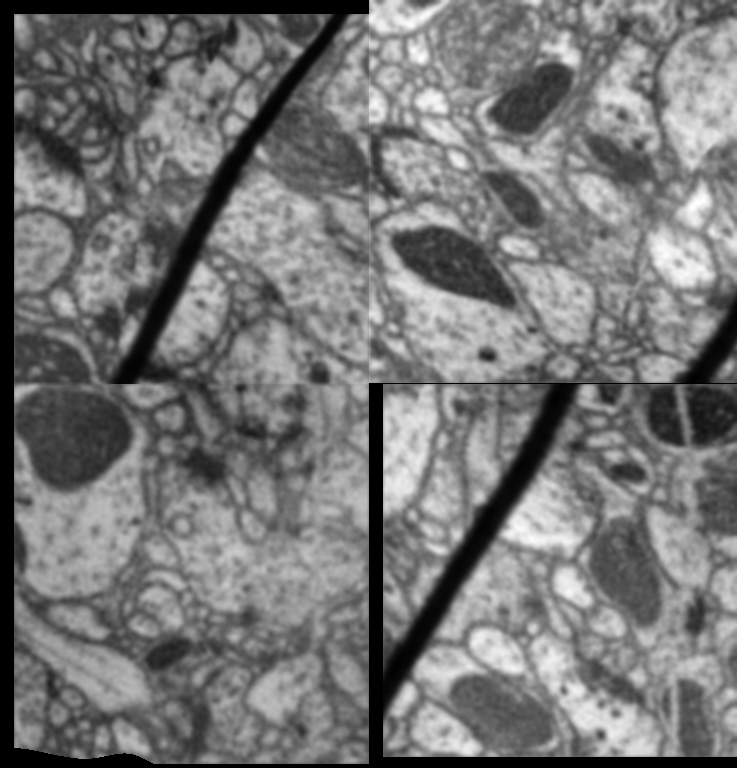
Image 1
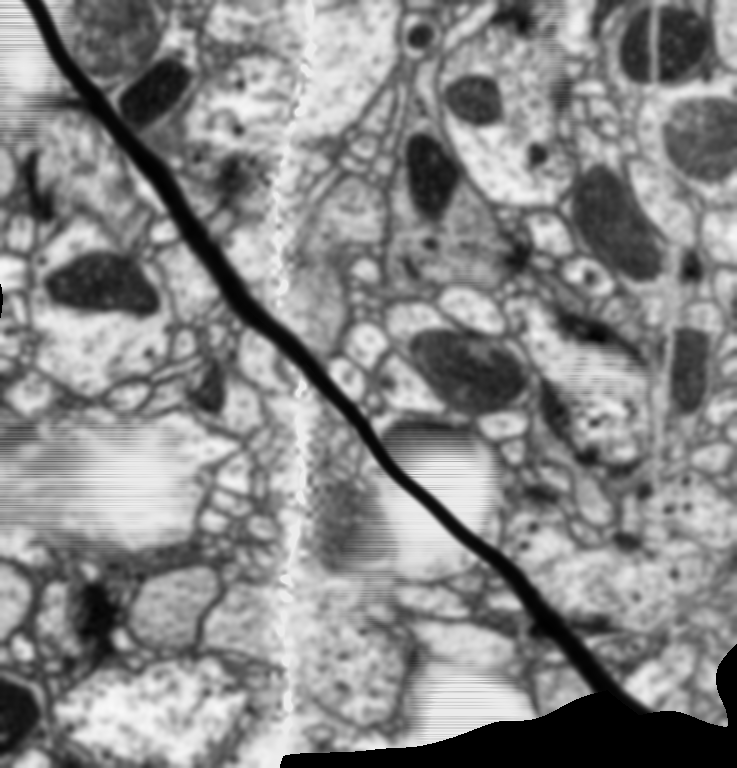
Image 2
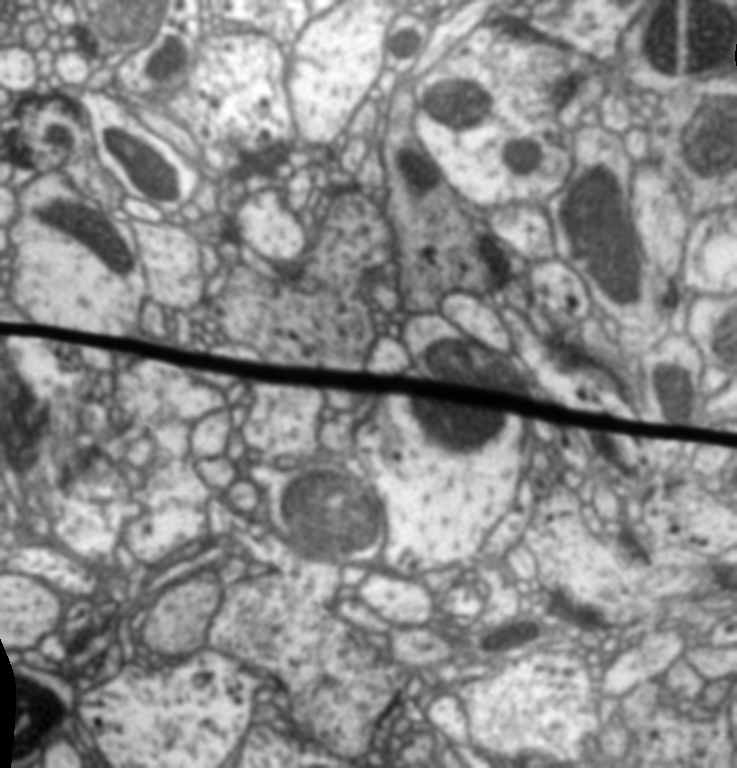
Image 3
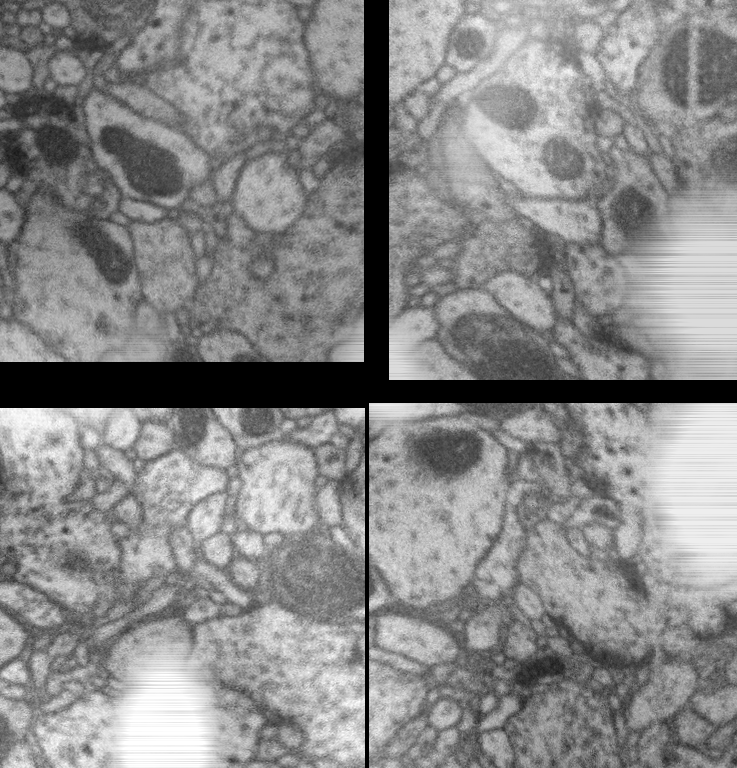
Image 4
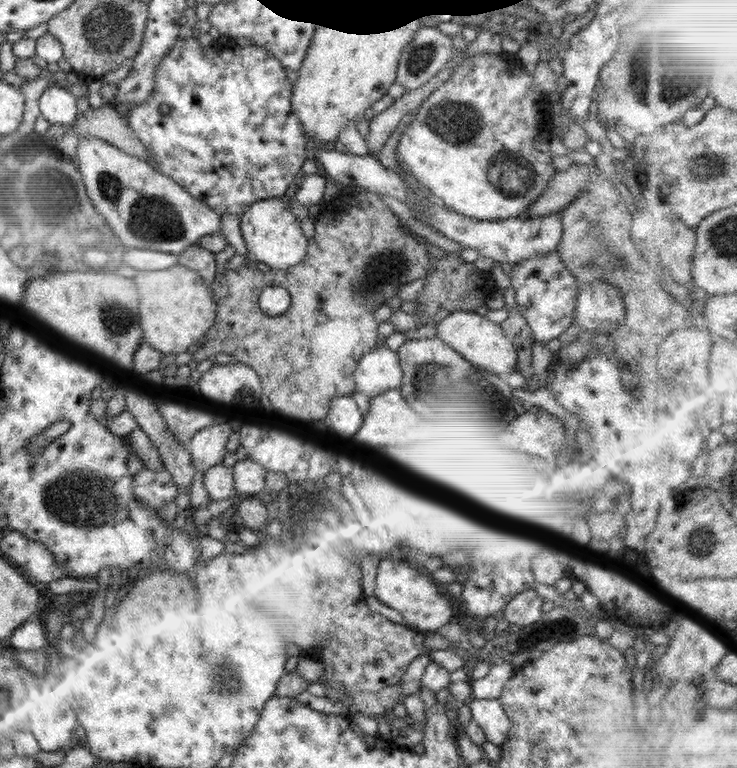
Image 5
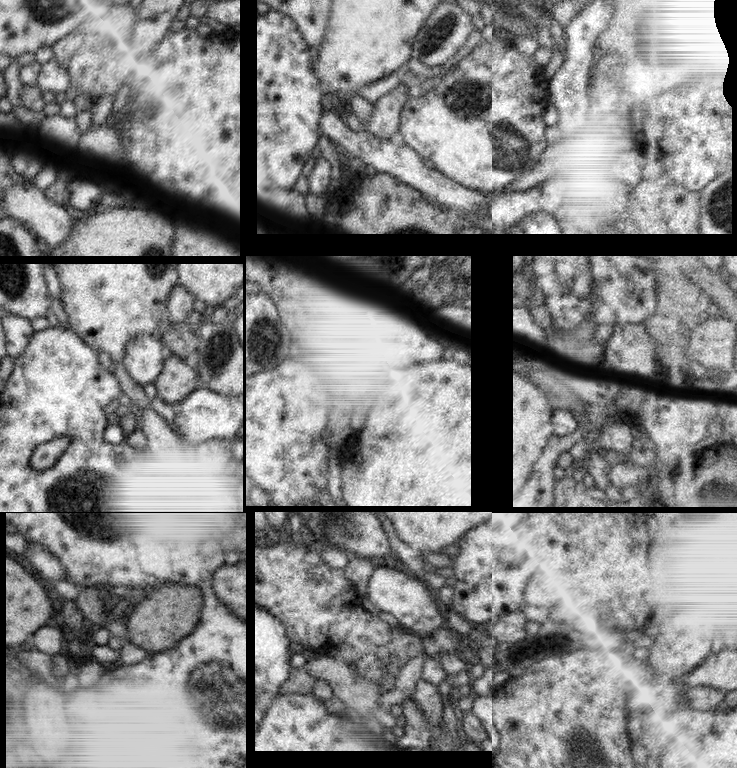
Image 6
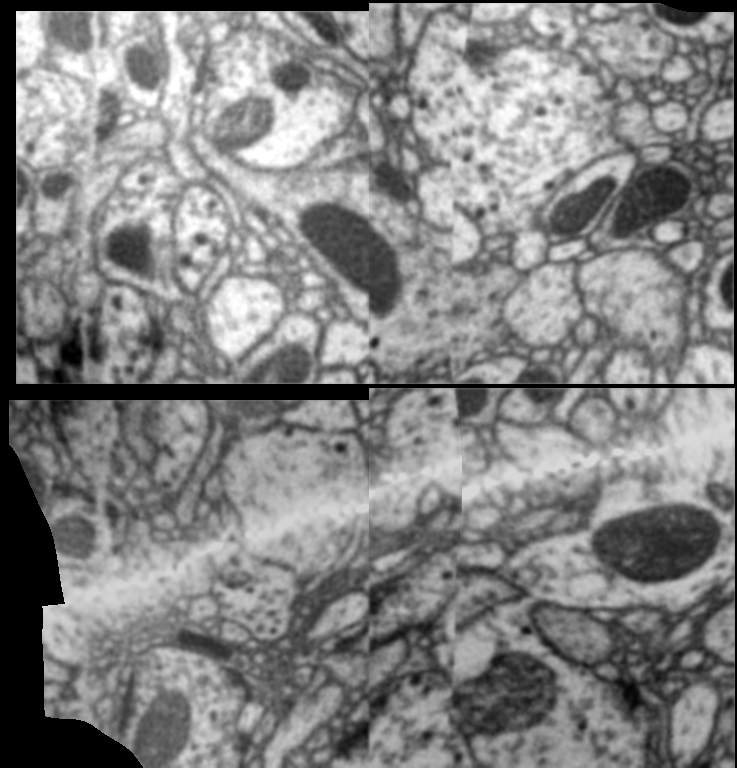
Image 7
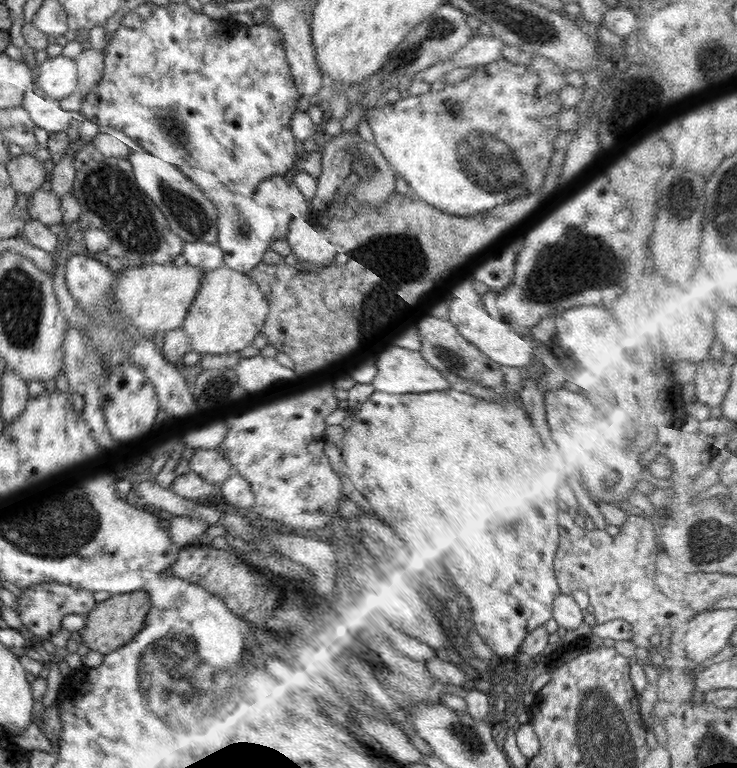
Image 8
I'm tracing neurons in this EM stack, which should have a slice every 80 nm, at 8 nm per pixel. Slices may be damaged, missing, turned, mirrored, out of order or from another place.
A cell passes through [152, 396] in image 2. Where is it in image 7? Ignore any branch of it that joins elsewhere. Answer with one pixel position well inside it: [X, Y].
[593, 420]

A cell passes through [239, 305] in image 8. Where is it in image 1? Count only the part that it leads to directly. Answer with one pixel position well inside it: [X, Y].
[560, 298]

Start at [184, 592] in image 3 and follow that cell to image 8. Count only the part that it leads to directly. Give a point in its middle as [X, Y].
[115, 622]

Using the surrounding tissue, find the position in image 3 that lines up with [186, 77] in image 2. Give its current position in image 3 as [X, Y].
[193, 52]

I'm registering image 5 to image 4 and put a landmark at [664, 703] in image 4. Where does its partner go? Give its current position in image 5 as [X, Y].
[692, 665]

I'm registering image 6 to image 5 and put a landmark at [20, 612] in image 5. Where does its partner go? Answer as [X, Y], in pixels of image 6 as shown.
[39, 617]

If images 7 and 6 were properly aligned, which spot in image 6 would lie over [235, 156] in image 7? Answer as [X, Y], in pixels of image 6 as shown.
[501, 178]

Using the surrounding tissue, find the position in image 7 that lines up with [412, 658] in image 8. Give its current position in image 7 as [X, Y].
[353, 639]

